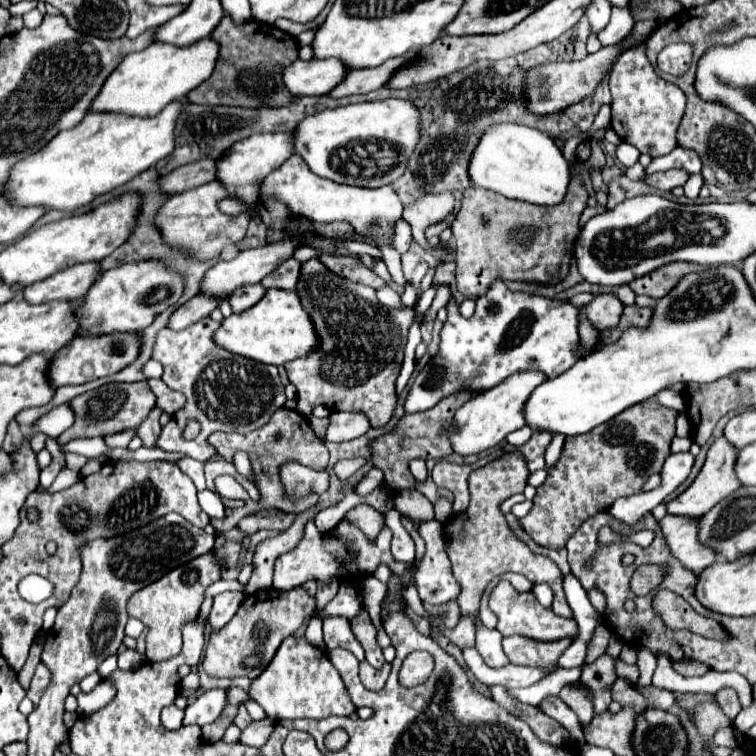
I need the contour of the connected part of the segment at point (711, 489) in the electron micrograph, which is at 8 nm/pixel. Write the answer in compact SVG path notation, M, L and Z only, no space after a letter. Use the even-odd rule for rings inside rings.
M721 436L719 440L715 440L715 444L709 448L707 452L707 460L701 468L701 472L697 474L697 478L693 480L693 484L679 494L677 498L673 498L671 502L667 502L667 512L671 516L687 516L687 518L701 518L703 514L707 514L719 500L727 498L731 492L735 492L741 484L735 476L735 458L737 458L737 450Z

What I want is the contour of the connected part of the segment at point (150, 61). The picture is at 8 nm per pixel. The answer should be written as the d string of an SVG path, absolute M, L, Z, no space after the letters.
M203 38L187 48L153 42L141 52L127 54L123 62L115 68L115 72L105 80L89 112L155 116L163 110L163 106L175 100L183 100L189 90L193 90L195 86L199 86L203 80L211 76L217 60L217 52L219 52L219 44L211 38Z

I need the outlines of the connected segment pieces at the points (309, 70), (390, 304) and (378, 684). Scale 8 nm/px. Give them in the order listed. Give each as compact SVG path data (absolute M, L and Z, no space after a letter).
M295 60L283 68L283 84L293 96L323 96L343 80L345 66L335 60Z
M383 288L383 290L377 290L377 298L379 302L383 302L383 306L387 308L405 308L403 302L401 302L401 296L393 290L393 288Z
M363 662L361 668L359 668L359 676L361 676L361 682L365 684L365 688L381 690L385 680L387 680L387 676L389 676L389 670L391 670L389 662L385 662L381 668L373 668L367 662Z

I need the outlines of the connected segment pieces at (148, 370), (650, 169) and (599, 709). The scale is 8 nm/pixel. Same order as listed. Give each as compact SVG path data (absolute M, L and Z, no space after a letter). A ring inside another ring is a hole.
M150 359L143 366L142 371L147 379L160 378L163 374L163 366L159 362Z
M677 146L669 154L653 158L651 164L645 168L645 176L651 176L661 170L671 170L671 168L683 168L689 174L697 174L697 172L701 172L701 158L699 158L699 154L695 154L695 150Z
M603 656L603 658L595 660L593 664L581 666L581 682L587 682L587 686L591 686L591 690L595 692L595 714L603 714L609 708L609 702L607 702L609 690L607 688L617 680L613 662L615 660L611 656Z

